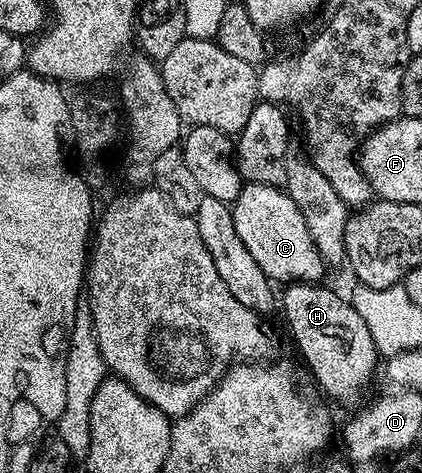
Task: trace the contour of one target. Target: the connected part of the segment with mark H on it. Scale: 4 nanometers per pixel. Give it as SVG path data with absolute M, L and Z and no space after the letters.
M298 281L287 286L288 289L282 293L282 309L284 305L284 321L292 332L292 341L300 348L312 377L333 397L336 401L356 401L360 392L372 381L372 376L377 376L378 354L374 347L374 339L370 339L370 330L366 328L366 322L362 315L352 306L347 296L339 297L332 289L327 289L324 283L309 283Z

